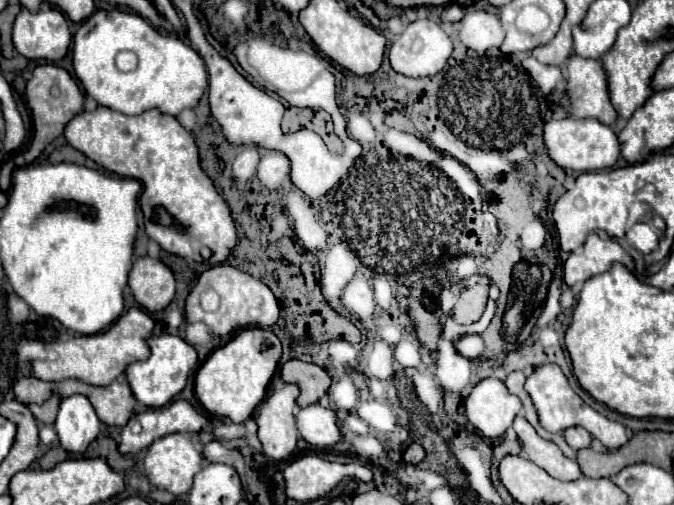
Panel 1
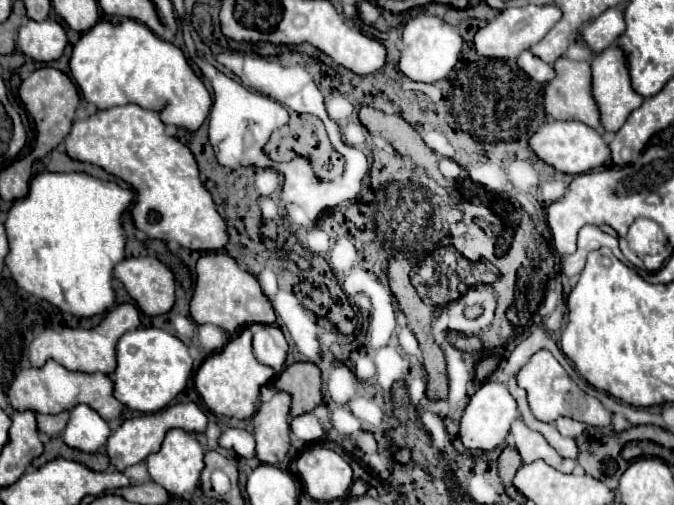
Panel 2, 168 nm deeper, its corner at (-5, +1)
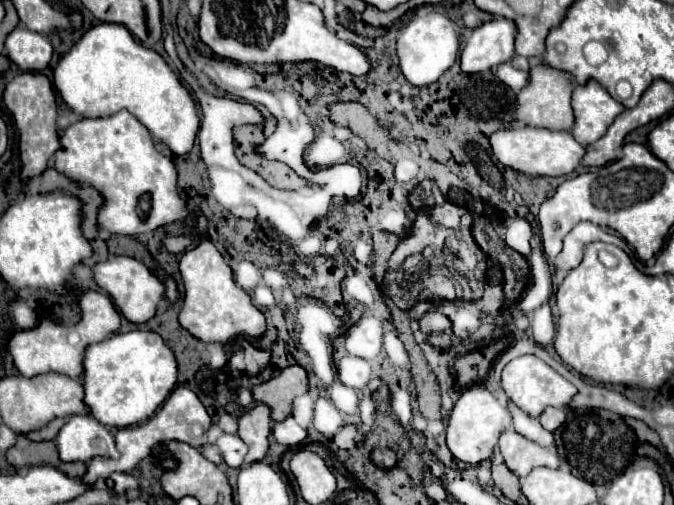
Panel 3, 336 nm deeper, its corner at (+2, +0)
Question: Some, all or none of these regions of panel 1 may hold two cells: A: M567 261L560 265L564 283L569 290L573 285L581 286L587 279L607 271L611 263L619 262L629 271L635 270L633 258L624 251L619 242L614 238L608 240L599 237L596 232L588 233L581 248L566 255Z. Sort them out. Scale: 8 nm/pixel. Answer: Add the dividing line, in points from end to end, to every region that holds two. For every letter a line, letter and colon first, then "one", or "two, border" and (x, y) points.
A: one

